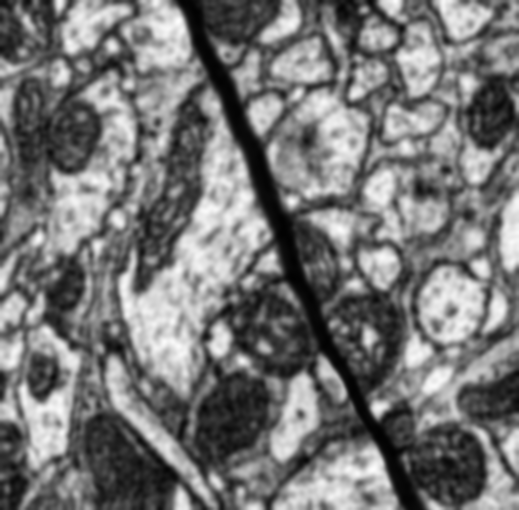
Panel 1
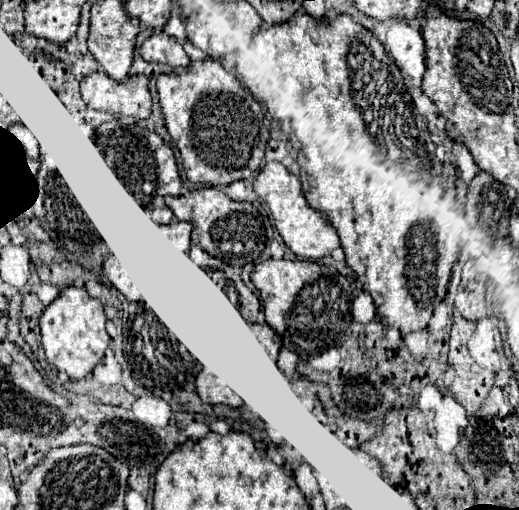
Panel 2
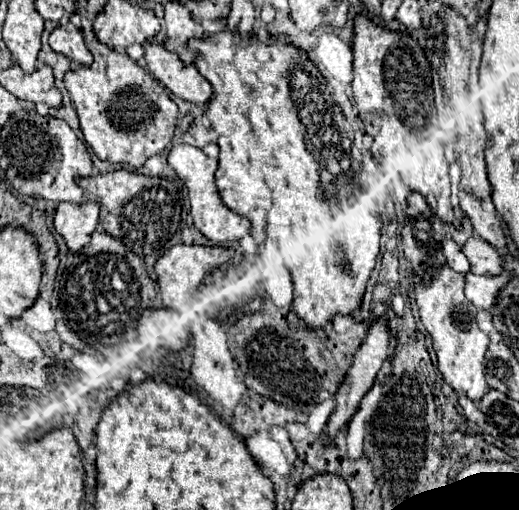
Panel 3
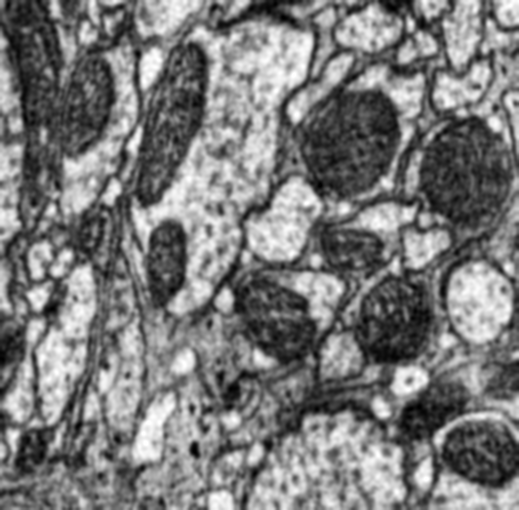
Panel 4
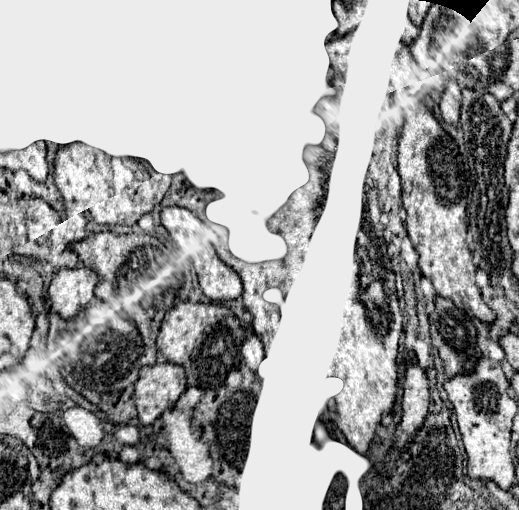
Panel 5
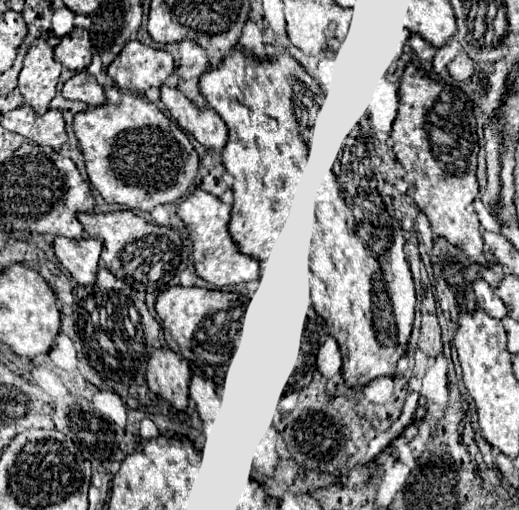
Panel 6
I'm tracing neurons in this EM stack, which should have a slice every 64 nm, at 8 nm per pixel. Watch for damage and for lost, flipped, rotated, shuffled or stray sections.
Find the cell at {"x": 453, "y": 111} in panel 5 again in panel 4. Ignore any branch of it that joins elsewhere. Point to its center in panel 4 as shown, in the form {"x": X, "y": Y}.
{"x": 86, "y": 35}

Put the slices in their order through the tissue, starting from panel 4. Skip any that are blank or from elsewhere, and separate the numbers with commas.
4, 2, 6, 3, 1, 5

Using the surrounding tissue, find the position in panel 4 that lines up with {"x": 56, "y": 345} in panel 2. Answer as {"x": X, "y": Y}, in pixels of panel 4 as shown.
{"x": 501, "y": 311}

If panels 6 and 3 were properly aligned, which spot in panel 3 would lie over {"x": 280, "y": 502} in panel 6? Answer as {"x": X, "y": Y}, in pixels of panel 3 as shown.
{"x": 245, "y": 428}

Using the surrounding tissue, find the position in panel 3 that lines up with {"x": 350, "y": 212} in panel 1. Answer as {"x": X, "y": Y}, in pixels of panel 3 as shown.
{"x": 101, "y": 178}

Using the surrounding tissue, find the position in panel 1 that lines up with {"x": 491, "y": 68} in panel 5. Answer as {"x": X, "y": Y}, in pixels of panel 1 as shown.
{"x": 11, "y": 54}

